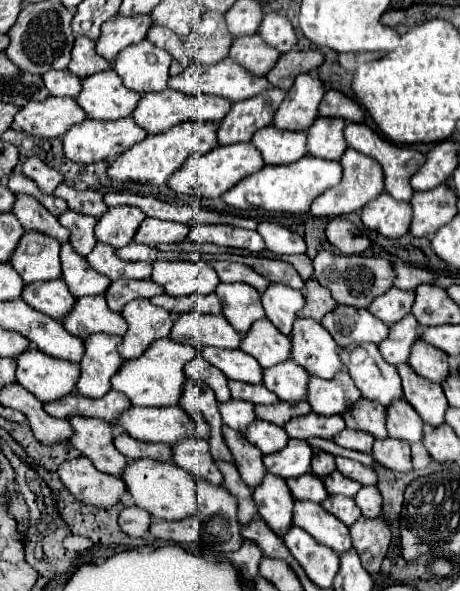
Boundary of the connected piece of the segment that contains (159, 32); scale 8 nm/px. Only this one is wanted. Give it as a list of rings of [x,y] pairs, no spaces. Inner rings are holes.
[[[154,24],[150,30],[148,30],[148,36],[146,36],[152,44],[168,50],[172,54],[172,66],[170,66],[170,76],[176,76],[180,74],[180,70],[184,70],[192,58],[186,54],[186,48],[184,48],[184,40],[178,38],[170,28],[166,26],[160,26],[160,24]]]

